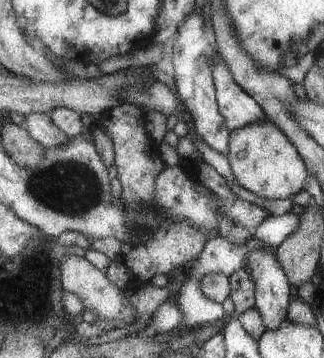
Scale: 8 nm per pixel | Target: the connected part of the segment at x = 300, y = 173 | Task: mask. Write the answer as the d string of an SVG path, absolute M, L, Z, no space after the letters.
M267 120L231 131L228 146L227 158L235 182L247 192L273 201L293 198L293 194L303 188L308 170L305 168L306 162L303 162L293 142L273 122Z

